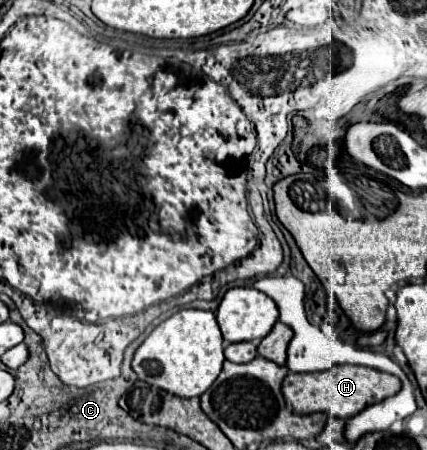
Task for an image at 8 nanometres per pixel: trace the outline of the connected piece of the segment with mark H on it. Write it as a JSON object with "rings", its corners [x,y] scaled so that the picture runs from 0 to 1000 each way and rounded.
{"rings":[[[789,811],[770,824],[728,824],[728,829],[677,829],[663,842],[663,878],[681,896],[686,913],[700,922],[761,913],[770,922],[817,931],[845,918],[855,904],[916,882],[939,864],[939,847],[925,833],[831,811]]]}

